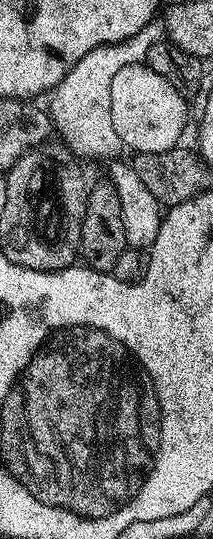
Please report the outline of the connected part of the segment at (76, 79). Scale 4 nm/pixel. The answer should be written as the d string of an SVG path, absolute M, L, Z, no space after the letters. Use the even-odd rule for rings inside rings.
M154 21L147 24L139 33L122 43L115 43L108 47L100 47L83 61L79 61L71 70L61 78L58 87L53 88L48 96L47 110L51 120L51 127L57 131L66 147L78 157L90 155L93 159L122 154L123 148L119 141L119 133L115 133L115 124L111 121L111 105L109 104L109 86L111 77L119 73L132 63L145 63L149 51L159 42L163 35L160 22Z

